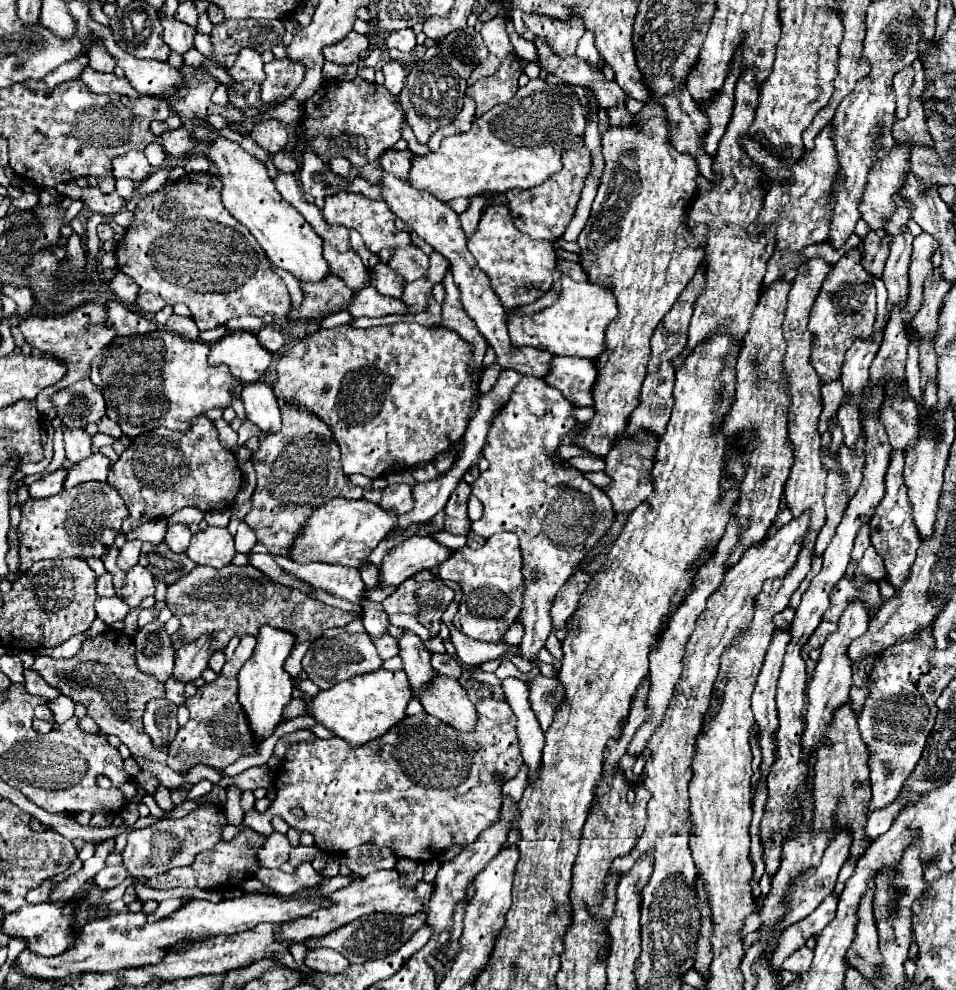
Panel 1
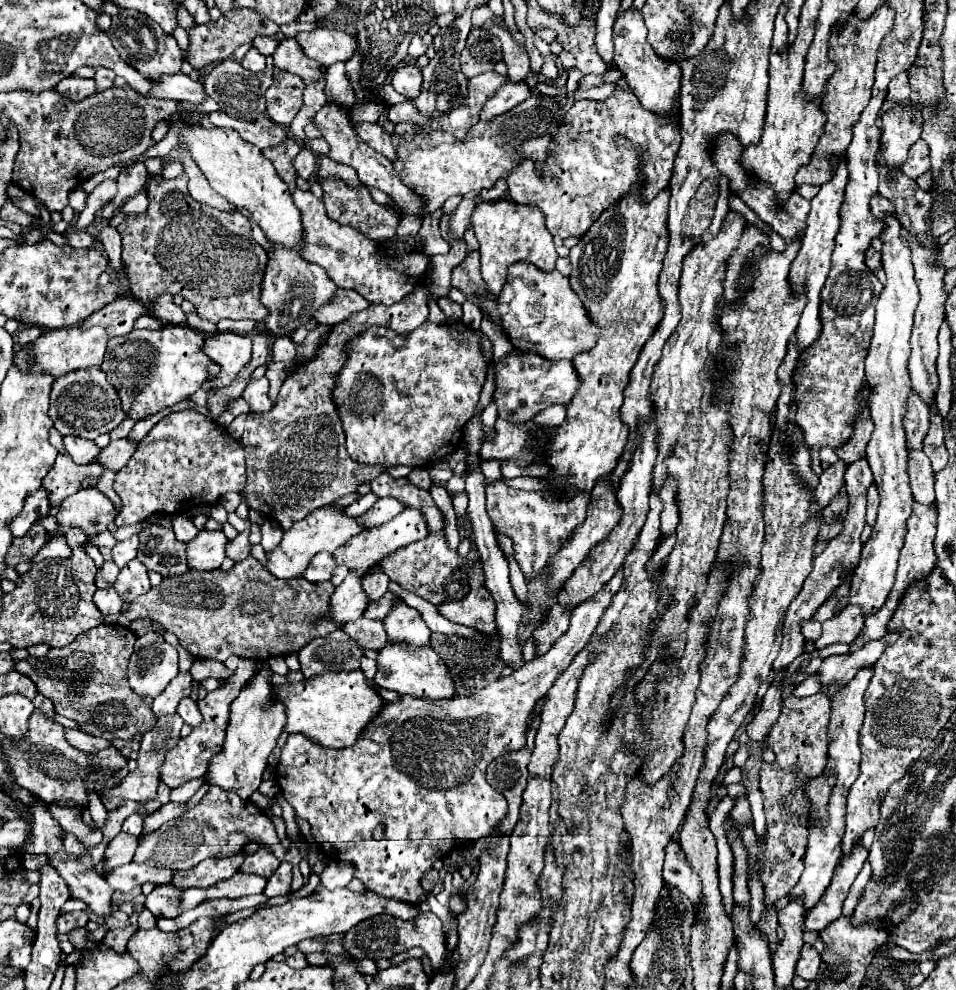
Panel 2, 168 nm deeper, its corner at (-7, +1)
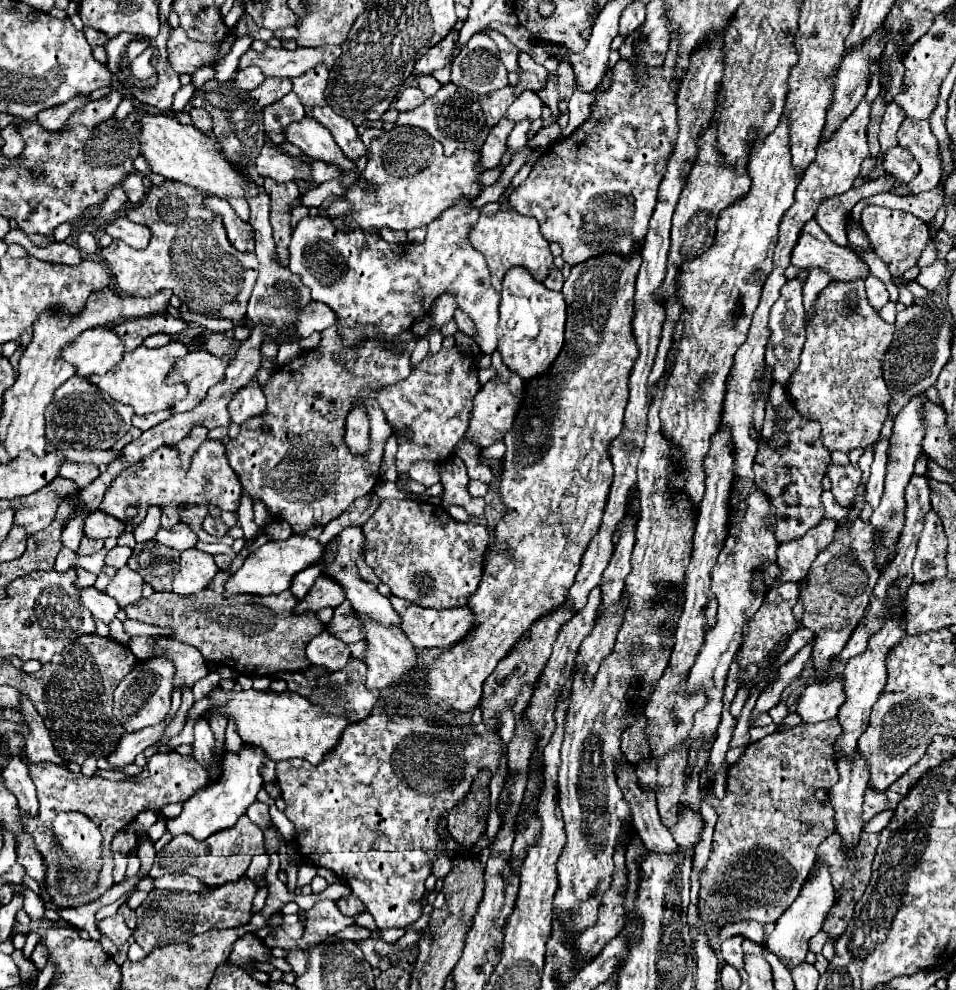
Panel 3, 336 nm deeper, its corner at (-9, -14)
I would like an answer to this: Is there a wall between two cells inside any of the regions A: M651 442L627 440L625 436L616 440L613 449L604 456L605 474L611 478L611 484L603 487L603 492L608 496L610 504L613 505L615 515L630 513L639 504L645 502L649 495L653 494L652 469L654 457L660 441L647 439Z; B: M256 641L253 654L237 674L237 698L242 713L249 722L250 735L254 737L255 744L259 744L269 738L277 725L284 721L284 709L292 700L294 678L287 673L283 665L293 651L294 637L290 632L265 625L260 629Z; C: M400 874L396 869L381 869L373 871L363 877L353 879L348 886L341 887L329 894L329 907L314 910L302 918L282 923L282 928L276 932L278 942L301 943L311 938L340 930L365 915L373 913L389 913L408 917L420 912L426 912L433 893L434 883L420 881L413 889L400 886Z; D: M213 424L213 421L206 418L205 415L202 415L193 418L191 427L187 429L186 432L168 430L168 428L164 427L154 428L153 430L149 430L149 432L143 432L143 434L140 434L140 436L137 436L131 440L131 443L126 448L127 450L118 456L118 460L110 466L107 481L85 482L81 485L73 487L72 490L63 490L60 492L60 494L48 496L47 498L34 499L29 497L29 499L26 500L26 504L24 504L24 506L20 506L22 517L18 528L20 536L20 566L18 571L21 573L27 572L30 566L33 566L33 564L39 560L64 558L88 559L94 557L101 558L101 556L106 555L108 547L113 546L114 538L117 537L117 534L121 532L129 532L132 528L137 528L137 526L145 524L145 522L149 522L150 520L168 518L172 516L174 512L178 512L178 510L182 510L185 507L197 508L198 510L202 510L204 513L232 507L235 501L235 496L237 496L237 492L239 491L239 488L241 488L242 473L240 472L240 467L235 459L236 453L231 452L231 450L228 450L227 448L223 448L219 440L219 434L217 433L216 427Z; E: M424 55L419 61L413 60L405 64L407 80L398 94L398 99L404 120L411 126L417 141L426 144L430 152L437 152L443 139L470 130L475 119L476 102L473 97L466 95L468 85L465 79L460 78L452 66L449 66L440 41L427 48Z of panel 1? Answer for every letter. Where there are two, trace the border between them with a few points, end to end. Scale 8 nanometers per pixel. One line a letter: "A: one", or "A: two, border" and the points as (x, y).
A: one
B: one
C: one
D: two, border (107, 481), (118, 493), (127, 511), (127, 516), (120, 525), (122, 531)
E: two, border (465, 94), (461, 109), (450, 122), (437, 127), (430, 134), (426, 143)

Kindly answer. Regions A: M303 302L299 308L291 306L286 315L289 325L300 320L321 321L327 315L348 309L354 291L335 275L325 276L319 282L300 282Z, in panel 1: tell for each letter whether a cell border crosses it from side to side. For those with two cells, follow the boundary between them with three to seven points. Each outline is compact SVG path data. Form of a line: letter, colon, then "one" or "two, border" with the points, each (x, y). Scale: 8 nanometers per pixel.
A: one

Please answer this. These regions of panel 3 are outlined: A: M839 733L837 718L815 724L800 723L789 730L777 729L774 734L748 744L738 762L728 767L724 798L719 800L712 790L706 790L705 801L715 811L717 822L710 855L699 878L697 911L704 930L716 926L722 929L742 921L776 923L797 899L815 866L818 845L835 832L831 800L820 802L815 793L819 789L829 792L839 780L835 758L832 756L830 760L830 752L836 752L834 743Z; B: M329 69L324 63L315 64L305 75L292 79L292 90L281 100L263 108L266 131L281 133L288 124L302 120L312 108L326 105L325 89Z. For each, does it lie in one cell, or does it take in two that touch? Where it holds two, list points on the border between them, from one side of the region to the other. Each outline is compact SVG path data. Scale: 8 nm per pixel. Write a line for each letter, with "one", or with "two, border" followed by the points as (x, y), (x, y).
A: one
B: two, border (291, 90), (301, 101), (307, 114)

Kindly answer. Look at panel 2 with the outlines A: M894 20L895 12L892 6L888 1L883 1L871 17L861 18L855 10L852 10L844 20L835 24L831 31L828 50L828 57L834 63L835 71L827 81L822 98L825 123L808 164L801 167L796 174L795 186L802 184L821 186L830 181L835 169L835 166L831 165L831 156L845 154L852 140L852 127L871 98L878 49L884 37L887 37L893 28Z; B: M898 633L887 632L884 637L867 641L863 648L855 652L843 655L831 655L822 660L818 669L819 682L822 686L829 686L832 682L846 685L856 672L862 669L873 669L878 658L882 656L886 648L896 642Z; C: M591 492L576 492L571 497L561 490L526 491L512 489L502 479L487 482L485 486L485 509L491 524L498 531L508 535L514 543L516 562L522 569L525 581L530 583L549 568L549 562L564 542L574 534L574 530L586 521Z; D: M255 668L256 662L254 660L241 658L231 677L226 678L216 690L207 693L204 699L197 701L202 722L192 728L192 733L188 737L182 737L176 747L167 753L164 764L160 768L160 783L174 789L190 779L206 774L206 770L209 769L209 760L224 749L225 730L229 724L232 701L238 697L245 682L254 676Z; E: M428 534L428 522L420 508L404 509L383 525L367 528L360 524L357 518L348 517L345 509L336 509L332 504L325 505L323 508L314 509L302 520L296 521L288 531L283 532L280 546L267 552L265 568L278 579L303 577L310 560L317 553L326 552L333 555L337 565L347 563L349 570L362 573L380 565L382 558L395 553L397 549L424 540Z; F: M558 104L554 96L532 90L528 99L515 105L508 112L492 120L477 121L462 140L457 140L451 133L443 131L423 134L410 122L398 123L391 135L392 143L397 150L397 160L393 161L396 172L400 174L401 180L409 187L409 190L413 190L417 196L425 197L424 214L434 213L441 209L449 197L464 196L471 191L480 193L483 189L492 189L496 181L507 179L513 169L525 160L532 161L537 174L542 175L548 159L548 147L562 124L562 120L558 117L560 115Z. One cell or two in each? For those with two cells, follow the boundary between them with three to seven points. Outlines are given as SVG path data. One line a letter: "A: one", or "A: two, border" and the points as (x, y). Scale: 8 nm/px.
A: one
B: one
C: one
D: one
E: two, border (367, 530), (352, 536), (333, 555)
F: one

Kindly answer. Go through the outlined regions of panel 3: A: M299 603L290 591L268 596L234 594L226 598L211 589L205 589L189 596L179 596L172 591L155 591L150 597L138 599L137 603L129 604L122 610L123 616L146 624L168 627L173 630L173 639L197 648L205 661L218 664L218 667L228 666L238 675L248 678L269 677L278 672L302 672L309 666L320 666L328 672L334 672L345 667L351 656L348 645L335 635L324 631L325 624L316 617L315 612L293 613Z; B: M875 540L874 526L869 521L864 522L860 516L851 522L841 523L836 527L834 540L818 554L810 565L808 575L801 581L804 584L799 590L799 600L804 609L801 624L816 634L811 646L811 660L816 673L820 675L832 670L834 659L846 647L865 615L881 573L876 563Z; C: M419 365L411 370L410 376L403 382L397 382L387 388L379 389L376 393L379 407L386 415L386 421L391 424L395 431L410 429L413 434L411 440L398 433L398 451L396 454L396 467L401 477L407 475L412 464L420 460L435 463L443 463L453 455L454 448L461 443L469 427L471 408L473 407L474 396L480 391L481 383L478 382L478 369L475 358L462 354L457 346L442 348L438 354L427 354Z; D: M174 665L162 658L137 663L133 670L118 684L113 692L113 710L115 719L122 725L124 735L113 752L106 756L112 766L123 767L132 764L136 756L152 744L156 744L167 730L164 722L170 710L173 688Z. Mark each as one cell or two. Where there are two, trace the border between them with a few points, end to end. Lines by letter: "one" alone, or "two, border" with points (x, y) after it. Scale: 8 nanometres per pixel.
A: two, border (323, 631), (318, 633), (306, 645), (304, 650), (305, 656), (311, 665)
B: one
C: one
D: two, border (163, 721), (144, 727), (125, 733)

